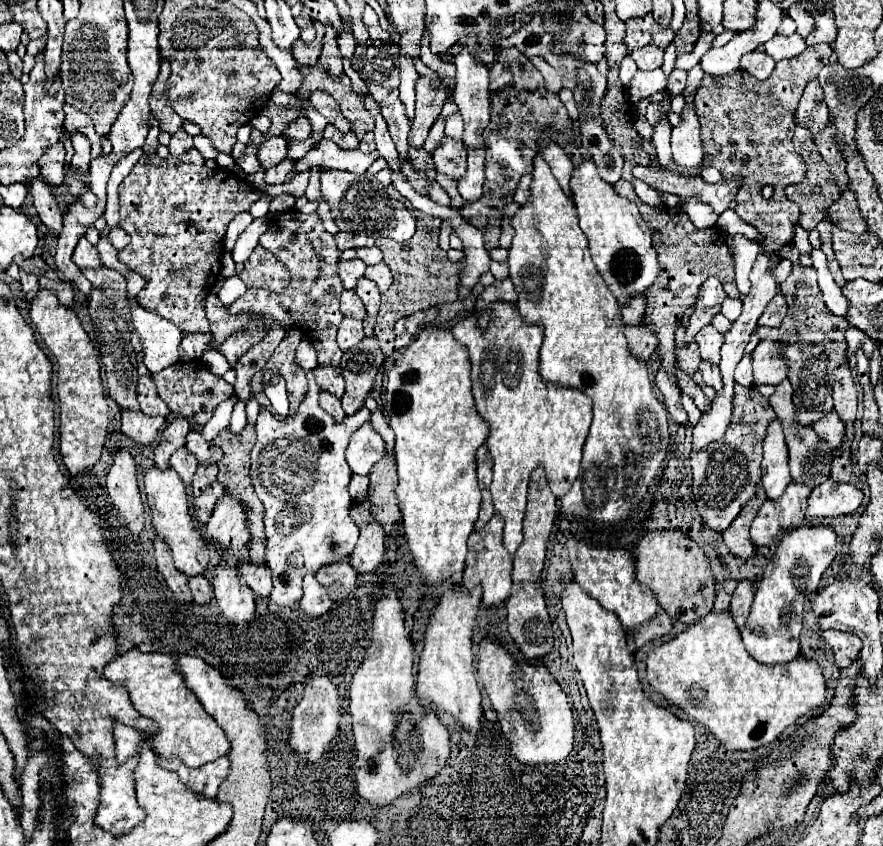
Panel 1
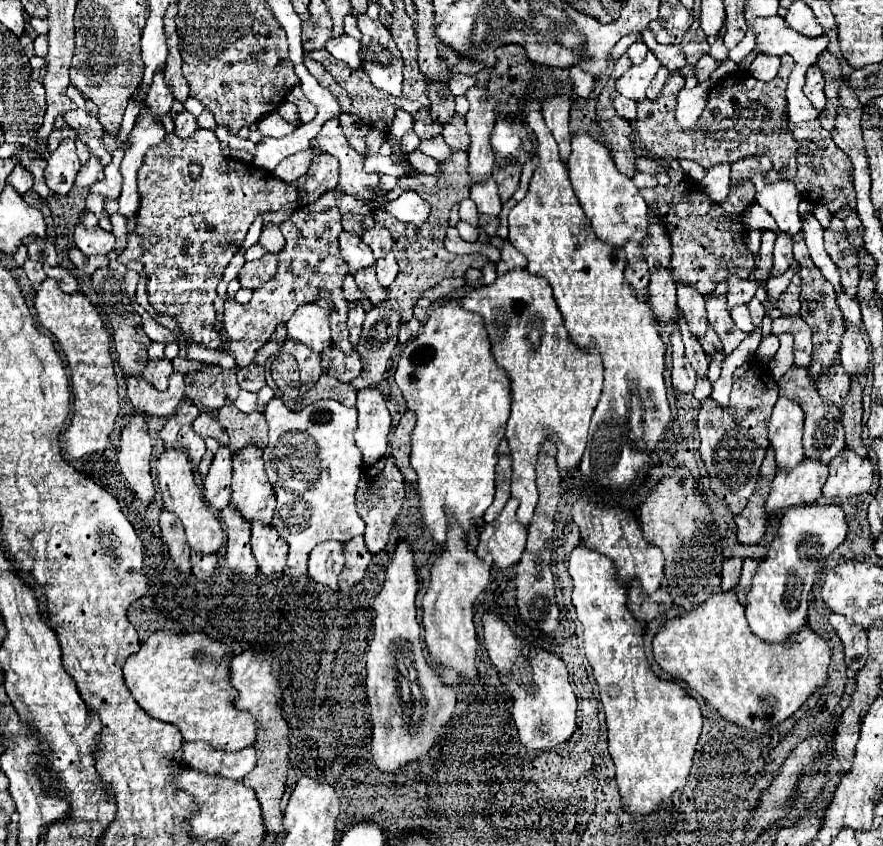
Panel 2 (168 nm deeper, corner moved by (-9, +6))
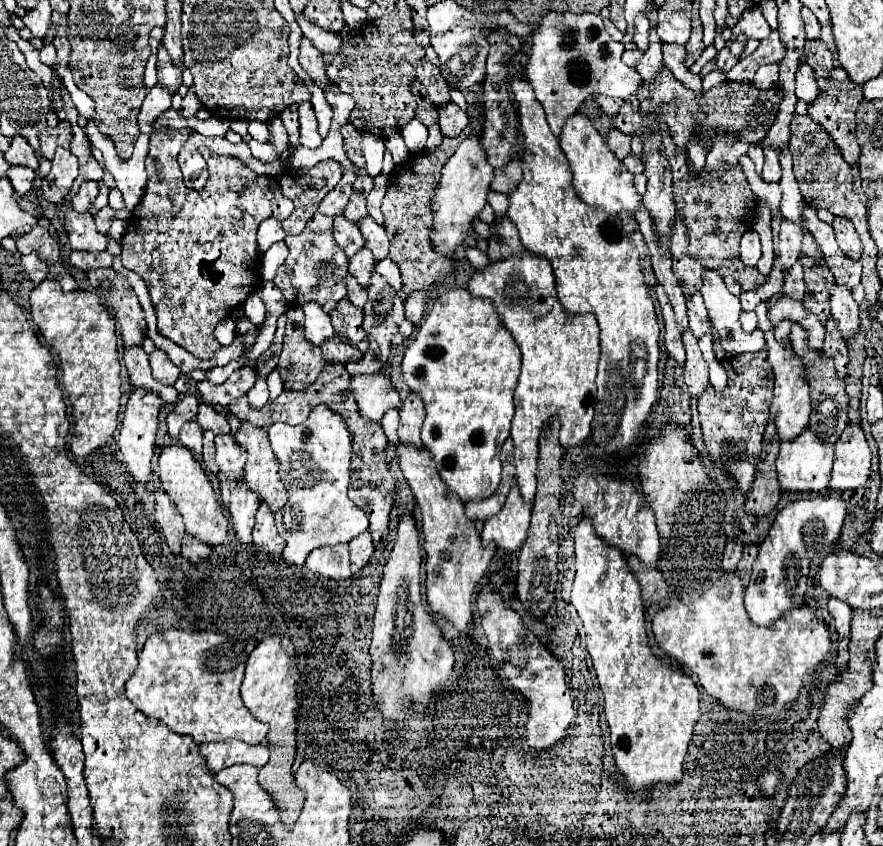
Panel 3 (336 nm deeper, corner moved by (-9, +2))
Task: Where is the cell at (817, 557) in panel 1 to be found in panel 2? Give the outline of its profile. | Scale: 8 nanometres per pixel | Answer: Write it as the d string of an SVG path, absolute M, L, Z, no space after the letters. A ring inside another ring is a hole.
M815 502L811 506L789 508L779 526L779 534L771 542L767 556L759 562L757 574L753 576L751 590L747 594L747 620L755 636L769 644L787 642L801 626L807 624L809 592L815 576L825 564L827 556L833 554L845 540L847 522L839 504Z

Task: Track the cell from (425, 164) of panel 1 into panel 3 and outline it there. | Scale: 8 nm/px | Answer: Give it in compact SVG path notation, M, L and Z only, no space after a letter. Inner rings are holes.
M413 78L413 82L411 82L411 90L413 90L413 96L417 98L415 118L417 118L419 122L423 122L425 126L435 124L435 122L437 122L437 108L435 108L435 104L429 100L423 84L421 84L417 78Z

